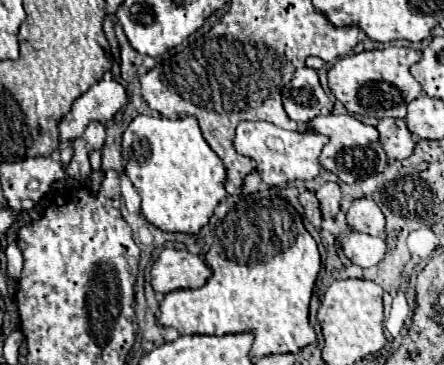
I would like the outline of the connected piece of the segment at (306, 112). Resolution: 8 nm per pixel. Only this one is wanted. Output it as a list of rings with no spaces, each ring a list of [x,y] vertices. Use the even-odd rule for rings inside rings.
[[[312,68],[296,70],[292,82],[282,90],[282,102],[286,114],[298,124],[308,124],[308,120],[330,114],[334,108]]]

